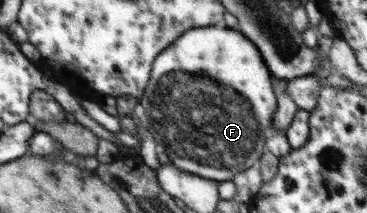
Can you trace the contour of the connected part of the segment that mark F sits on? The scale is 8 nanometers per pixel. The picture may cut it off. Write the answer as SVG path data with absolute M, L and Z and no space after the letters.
M192 28L169 44L154 59L150 81L139 98L146 111L147 126L163 145L170 163L181 171L221 183L254 166L266 151L272 118L278 109L275 86L261 52L236 28Z

